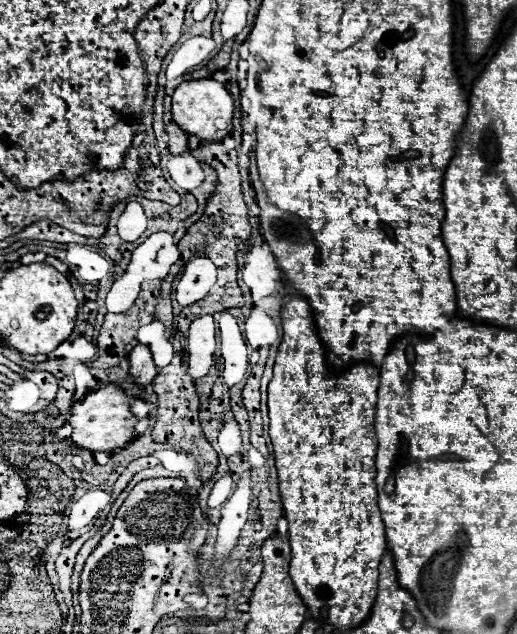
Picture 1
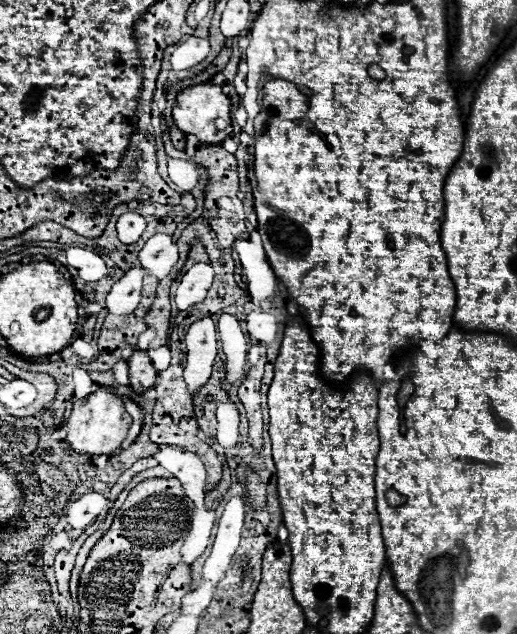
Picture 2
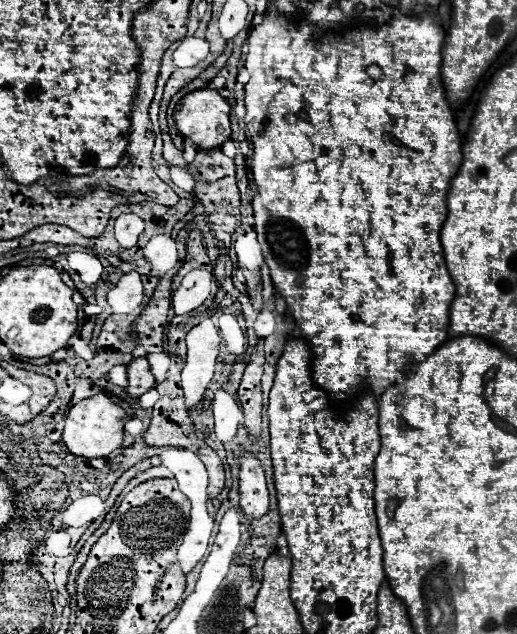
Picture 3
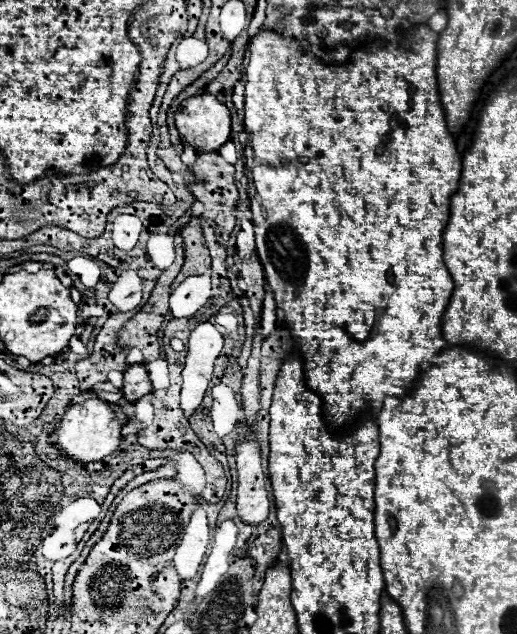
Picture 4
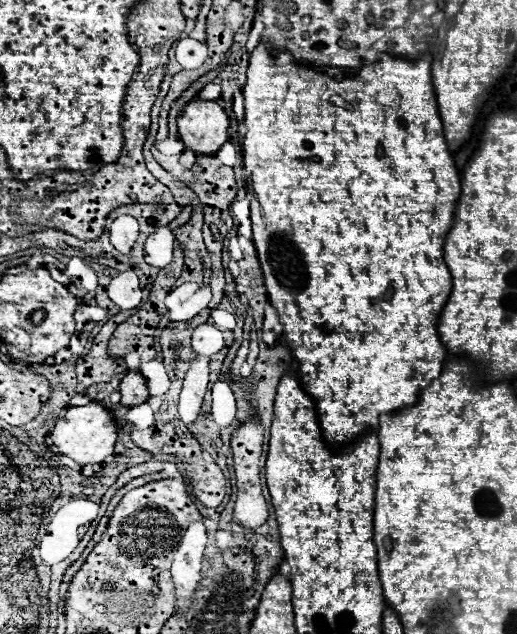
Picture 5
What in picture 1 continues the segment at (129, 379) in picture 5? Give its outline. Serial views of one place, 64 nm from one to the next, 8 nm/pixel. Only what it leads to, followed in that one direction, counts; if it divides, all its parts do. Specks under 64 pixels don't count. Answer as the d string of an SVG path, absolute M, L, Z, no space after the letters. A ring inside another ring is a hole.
M138 344L138 346L128 354L128 360L130 360L130 374L134 376L134 382L136 382L140 388L152 384L152 380L154 380L156 374L158 374L158 368L156 368L154 362L152 362L150 348Z

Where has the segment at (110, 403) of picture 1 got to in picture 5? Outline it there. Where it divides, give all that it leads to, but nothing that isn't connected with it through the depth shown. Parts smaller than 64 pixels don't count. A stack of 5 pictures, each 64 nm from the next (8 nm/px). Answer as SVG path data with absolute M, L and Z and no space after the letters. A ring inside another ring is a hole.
M90 402L86 406L70 406L66 414L56 420L50 438L60 454L72 458L80 468L84 468L88 464L102 464L108 456L114 454L116 434L118 426L114 424L108 410L102 408L98 402Z

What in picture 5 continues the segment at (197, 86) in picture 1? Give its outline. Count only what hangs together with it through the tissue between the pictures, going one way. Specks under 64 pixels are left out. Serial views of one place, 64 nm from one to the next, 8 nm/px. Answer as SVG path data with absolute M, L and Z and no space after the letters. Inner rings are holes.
M192 100L178 116L178 134L188 150L198 156L216 154L228 142L228 114L212 100Z

